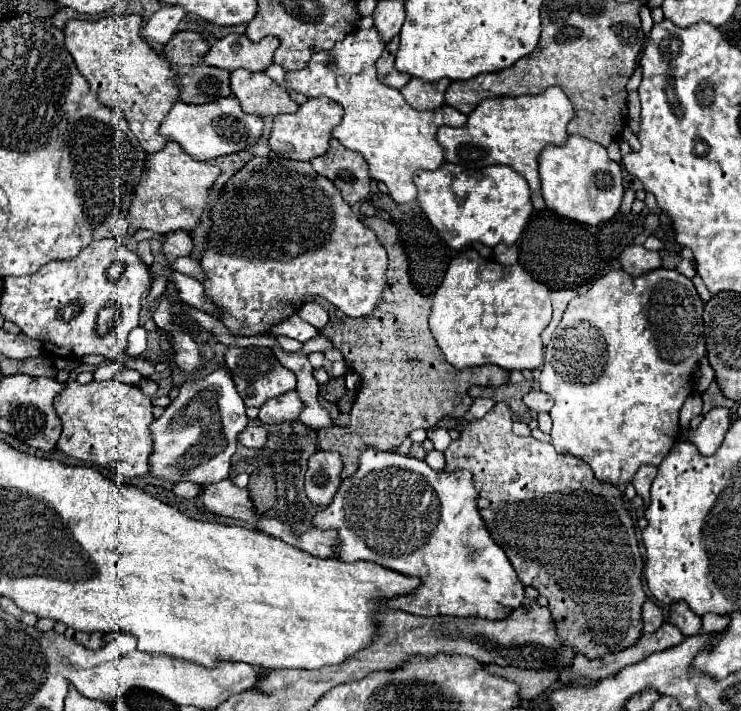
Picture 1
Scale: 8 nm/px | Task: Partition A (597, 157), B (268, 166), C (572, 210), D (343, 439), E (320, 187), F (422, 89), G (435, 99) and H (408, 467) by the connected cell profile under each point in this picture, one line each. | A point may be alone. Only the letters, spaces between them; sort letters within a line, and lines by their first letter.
A C
B E
D
F G
H

